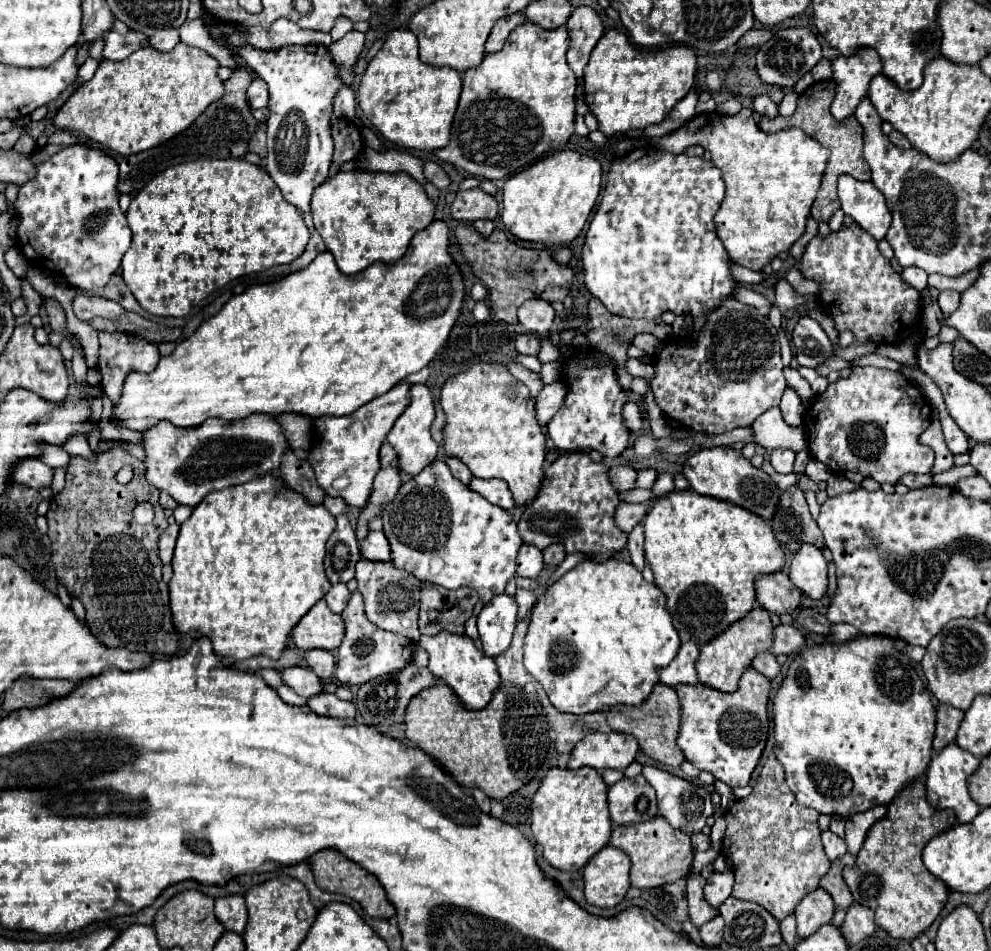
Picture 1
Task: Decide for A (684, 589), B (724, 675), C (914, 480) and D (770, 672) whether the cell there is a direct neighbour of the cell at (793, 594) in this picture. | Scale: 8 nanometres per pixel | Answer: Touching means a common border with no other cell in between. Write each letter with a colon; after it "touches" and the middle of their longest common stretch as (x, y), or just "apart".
A: touches (757, 578)
B: touches (763, 608)
C: apart
D: apart

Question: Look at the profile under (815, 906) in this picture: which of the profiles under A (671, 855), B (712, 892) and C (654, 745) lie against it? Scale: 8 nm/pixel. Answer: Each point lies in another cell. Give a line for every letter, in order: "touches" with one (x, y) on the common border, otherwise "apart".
A: apart
B: apart
C: apart

